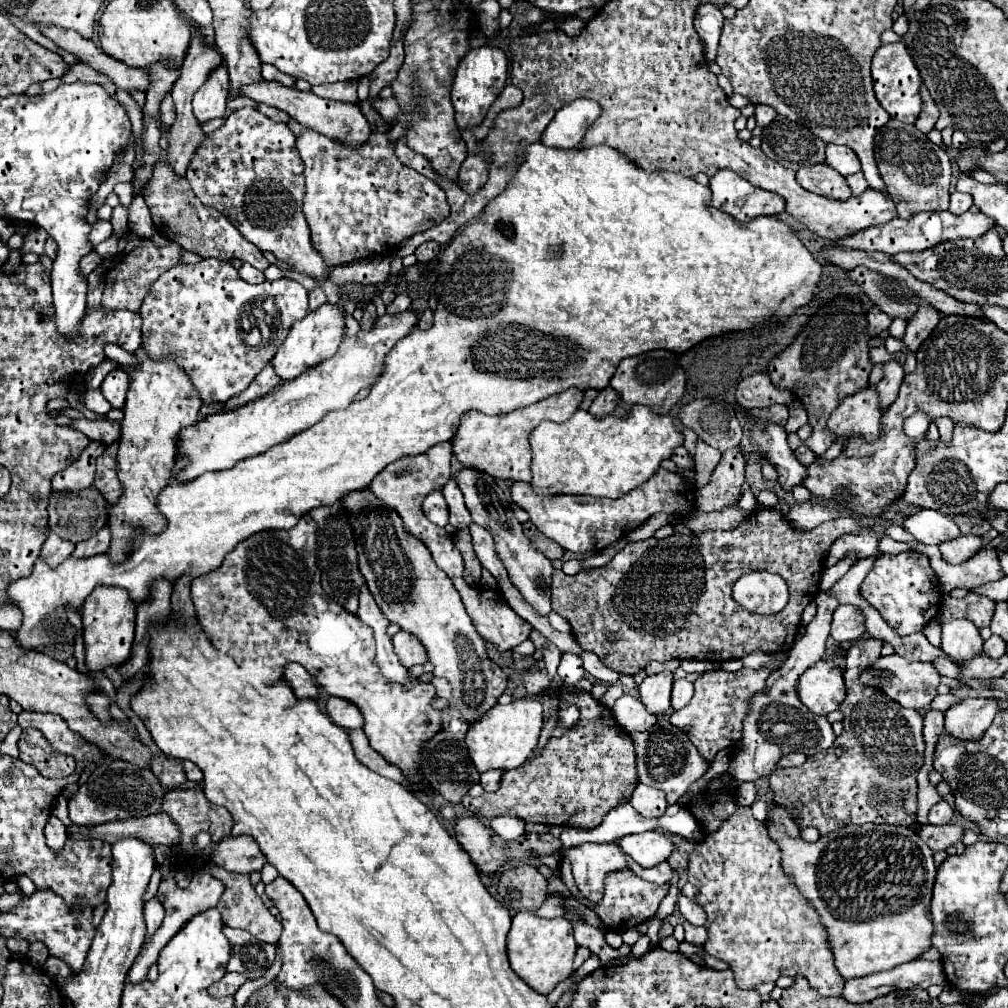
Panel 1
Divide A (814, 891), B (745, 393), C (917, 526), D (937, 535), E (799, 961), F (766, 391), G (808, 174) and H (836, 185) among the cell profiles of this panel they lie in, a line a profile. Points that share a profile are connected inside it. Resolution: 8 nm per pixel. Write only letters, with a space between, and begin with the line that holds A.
A
B F
C D
E
G H

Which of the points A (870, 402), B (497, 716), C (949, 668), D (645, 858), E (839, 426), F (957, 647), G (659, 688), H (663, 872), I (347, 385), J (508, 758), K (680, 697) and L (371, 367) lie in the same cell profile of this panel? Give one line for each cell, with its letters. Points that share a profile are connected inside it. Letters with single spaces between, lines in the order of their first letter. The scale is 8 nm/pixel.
A E
B J
C
D
F
G
H
I L
K

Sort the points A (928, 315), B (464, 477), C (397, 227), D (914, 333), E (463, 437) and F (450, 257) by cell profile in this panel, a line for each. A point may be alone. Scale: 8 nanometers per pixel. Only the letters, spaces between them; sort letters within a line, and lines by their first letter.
A D
B
C
E
F

